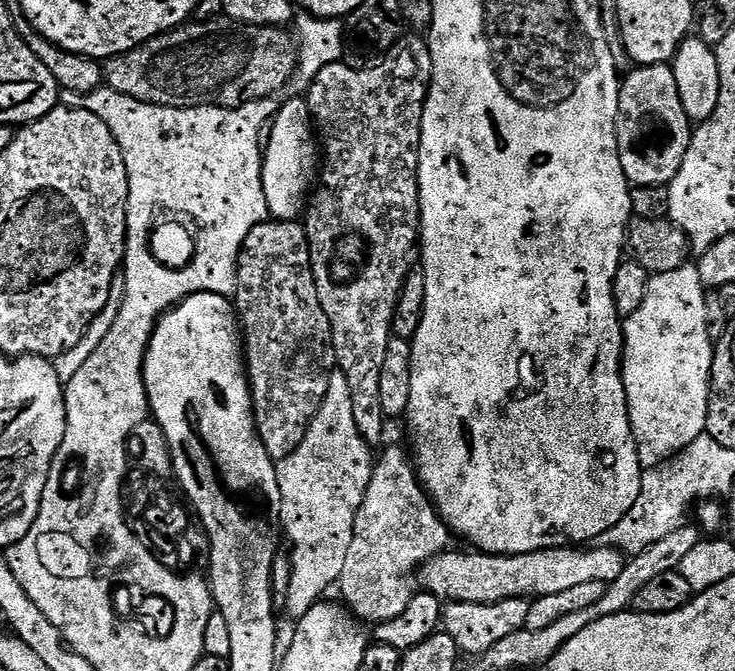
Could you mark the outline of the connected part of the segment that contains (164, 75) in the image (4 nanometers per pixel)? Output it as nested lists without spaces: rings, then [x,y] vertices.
[[[226,15],[211,20],[185,22],[171,32],[163,32],[122,56],[113,56],[103,65],[104,84],[136,100],[161,104],[167,108],[237,108],[255,100],[275,97],[292,83],[298,63],[298,44],[287,27],[267,28],[243,24]]]

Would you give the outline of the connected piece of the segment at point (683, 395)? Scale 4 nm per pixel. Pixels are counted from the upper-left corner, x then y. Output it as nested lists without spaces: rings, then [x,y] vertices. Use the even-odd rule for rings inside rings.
[[[689,262],[678,270],[655,273],[646,286],[646,298],[642,298],[642,306],[638,306],[638,310],[634,310],[634,314],[623,321],[624,389],[641,469],[660,467],[690,446],[694,438],[705,435],[714,351],[714,343],[707,333],[708,301],[699,267]]]

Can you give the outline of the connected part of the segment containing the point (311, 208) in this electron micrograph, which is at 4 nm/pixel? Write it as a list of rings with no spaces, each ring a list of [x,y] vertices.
[[[405,34],[400,37],[400,41],[389,50],[389,52],[383,53],[369,68],[351,68],[348,62],[341,62],[339,64],[331,64],[326,66],[326,70],[318,70],[318,74],[314,78],[314,82],[308,87],[306,93],[306,99],[308,101],[308,108],[312,111],[314,117],[314,128],[318,133],[319,139],[322,141],[322,160],[328,165],[323,165],[322,171],[319,173],[319,183],[324,183],[324,188],[317,187],[315,191],[311,193],[310,199],[306,204],[306,227],[308,230],[308,246],[312,250],[312,273],[316,279],[316,285],[318,286],[318,302],[322,302],[322,310],[326,310],[326,318],[330,318],[330,326],[332,327],[332,345],[336,351],[336,368],[344,373],[346,382],[350,382],[350,398],[354,402],[354,422],[358,426],[358,430],[363,434],[364,441],[370,446],[377,446],[376,444],[383,445],[384,440],[384,423],[386,423],[386,417],[382,410],[382,362],[386,362],[386,346],[392,340],[392,319],[396,313],[396,307],[398,306],[398,298],[400,292],[404,288],[406,278],[412,271],[417,267],[420,258],[420,183],[418,182],[418,162],[420,161],[420,131],[422,130],[422,114],[424,113],[424,103],[428,97],[428,88],[432,84],[432,55],[428,49],[428,41],[423,35],[420,34]]]

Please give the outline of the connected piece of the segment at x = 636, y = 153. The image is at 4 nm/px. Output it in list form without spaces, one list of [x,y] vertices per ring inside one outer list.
[[[668,62],[641,64],[633,67],[627,75],[623,77],[620,86],[616,119],[622,170],[629,185],[635,187],[669,185],[678,170],[682,170],[682,158],[686,158],[686,150],[690,150],[694,131],[686,110],[682,110],[682,98],[678,98],[678,82],[674,82],[674,70]]]

